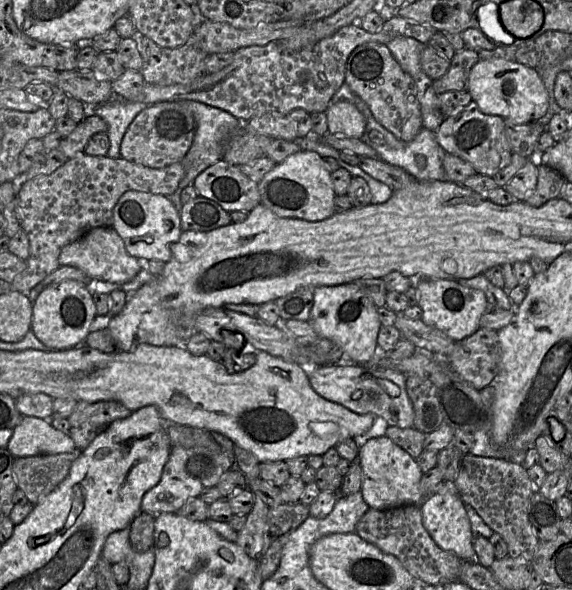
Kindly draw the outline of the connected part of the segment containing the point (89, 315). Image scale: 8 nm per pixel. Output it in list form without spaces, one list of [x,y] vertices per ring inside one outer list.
[[[72,281],[45,288],[32,304],[31,331],[52,350],[80,346],[89,333],[107,327],[108,317],[100,317],[87,287]]]

